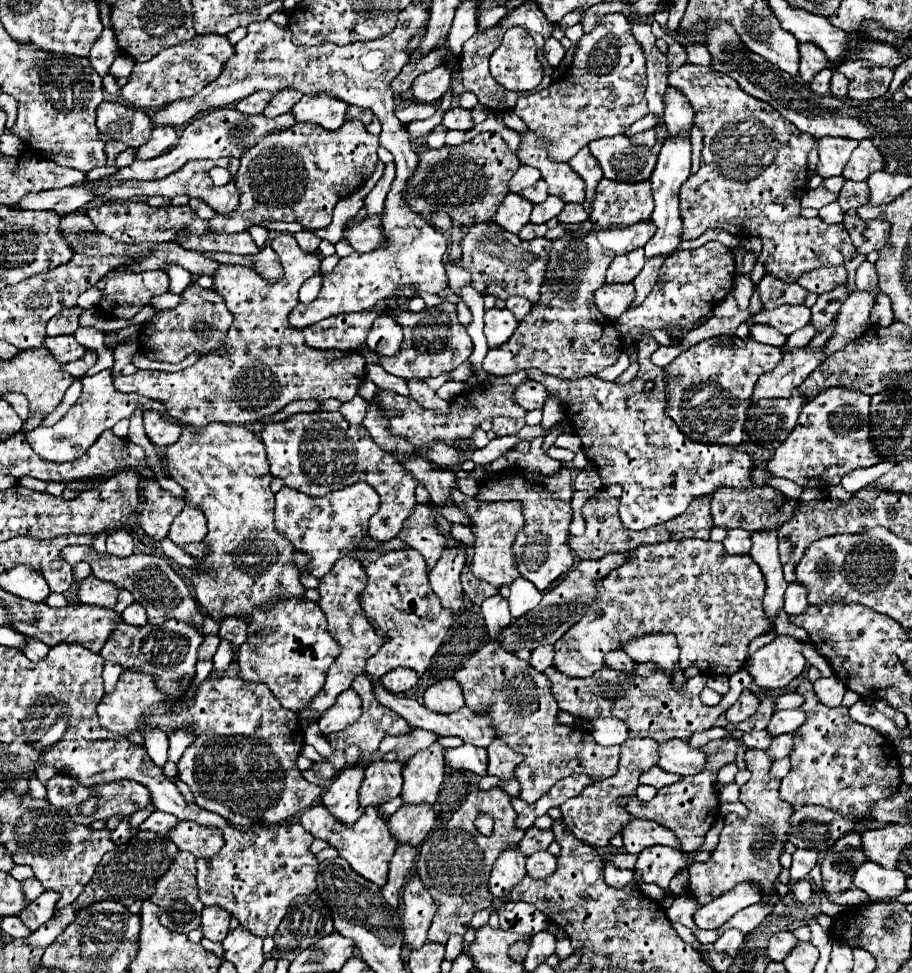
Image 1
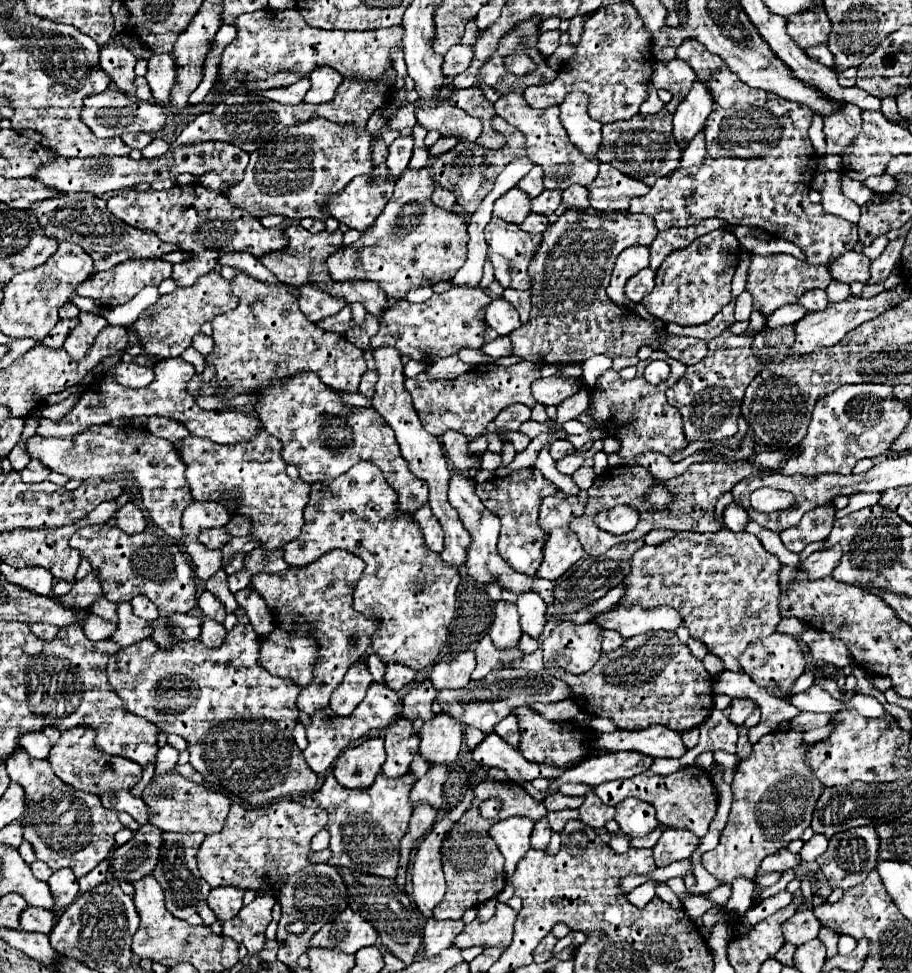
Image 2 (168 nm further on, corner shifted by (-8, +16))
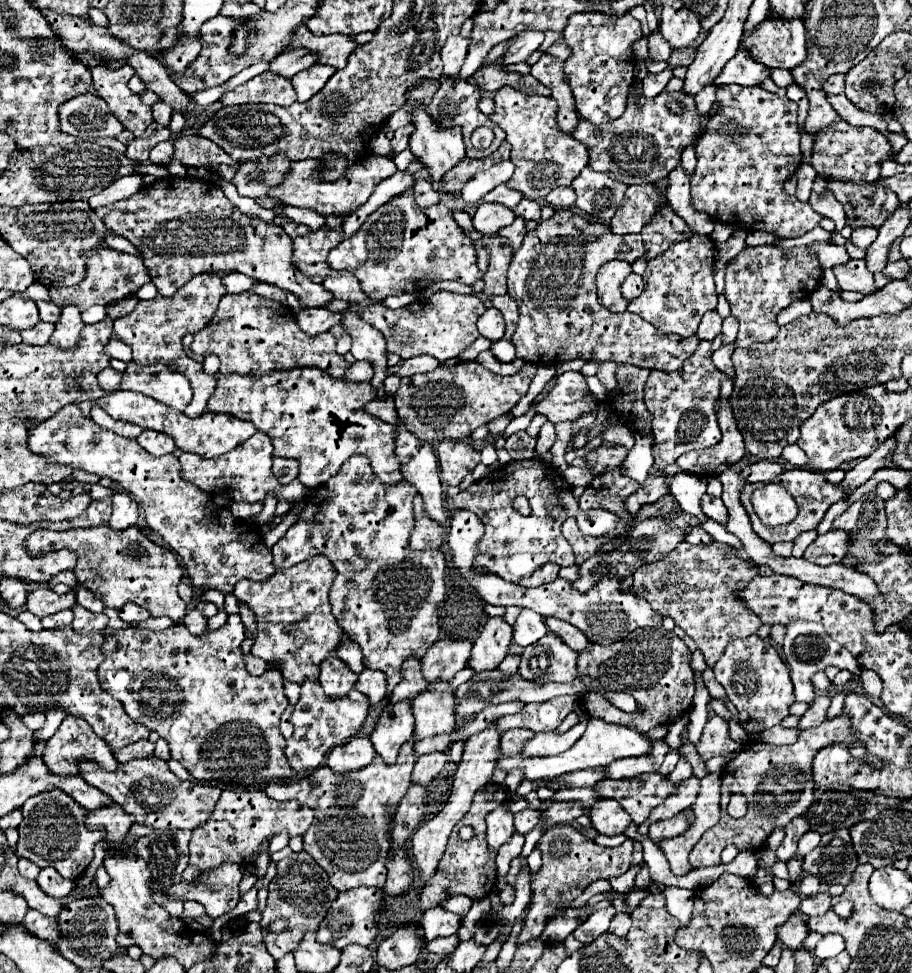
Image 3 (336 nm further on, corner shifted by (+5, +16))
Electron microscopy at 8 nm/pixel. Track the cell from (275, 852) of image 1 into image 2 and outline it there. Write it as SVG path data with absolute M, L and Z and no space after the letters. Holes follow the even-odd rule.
M281 800L265 808L245 808L241 804L231 804L231 812L225 820L225 826L219 834L211 834L203 840L199 852L197 852L197 866L201 876L211 884L211 888L233 884L241 890L253 890L257 894L265 892L267 896L277 896L287 882L289 876L295 872L313 866L311 858L311 838L325 826L327 812L321 808L305 808L297 802Z

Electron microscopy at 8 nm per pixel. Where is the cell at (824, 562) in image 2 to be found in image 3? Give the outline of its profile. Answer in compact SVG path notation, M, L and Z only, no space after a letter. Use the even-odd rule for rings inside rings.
M830 530L822 536L818 536L804 552L804 558L810 562L816 562L818 566L828 566L834 562L842 562L844 552L848 552L848 534Z

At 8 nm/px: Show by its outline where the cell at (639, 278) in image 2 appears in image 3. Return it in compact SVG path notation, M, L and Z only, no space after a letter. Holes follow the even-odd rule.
M628 274L626 280L622 282L622 294L624 294L626 300L638 298L642 290L644 290L644 280L638 274Z

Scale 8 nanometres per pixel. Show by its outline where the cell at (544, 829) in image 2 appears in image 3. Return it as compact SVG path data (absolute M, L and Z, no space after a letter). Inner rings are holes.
M524 808L522 812L514 814L514 828L518 834L528 834L540 820L540 812L534 808Z

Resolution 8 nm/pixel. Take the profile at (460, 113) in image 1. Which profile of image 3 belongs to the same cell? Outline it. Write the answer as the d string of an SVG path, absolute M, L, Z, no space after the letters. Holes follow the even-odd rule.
M442 78L440 82L440 88L436 92L436 96L432 98L432 104L428 104L428 114L434 118L434 120L440 120L440 124L444 124L444 128L454 128L454 126L460 126L462 128L462 136L464 136L464 144L466 144L466 156L468 158L486 158L490 156L502 142L504 142L504 130L498 128L496 124L492 124L478 108L478 102L482 98L482 92L480 88L476 88L476 84L468 82L468 80L462 80L462 78ZM478 126L490 126L494 132L496 132L496 138L492 142L492 146L488 150L478 150L470 144L470 136L472 132L478 128Z

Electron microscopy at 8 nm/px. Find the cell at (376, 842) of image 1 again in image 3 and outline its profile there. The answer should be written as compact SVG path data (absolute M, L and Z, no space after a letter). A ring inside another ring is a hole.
M416 736L400 748L394 764L384 764L384 760L376 756L358 772L336 774L328 766L322 766L300 780L280 780L280 784L268 784L268 788L262 788L262 792L274 800L298 800L316 812L312 826L302 836L304 850L326 870L330 884L338 892L356 886L384 886L390 848L386 832L392 812L410 786L410 774L416 762L414 742Z

